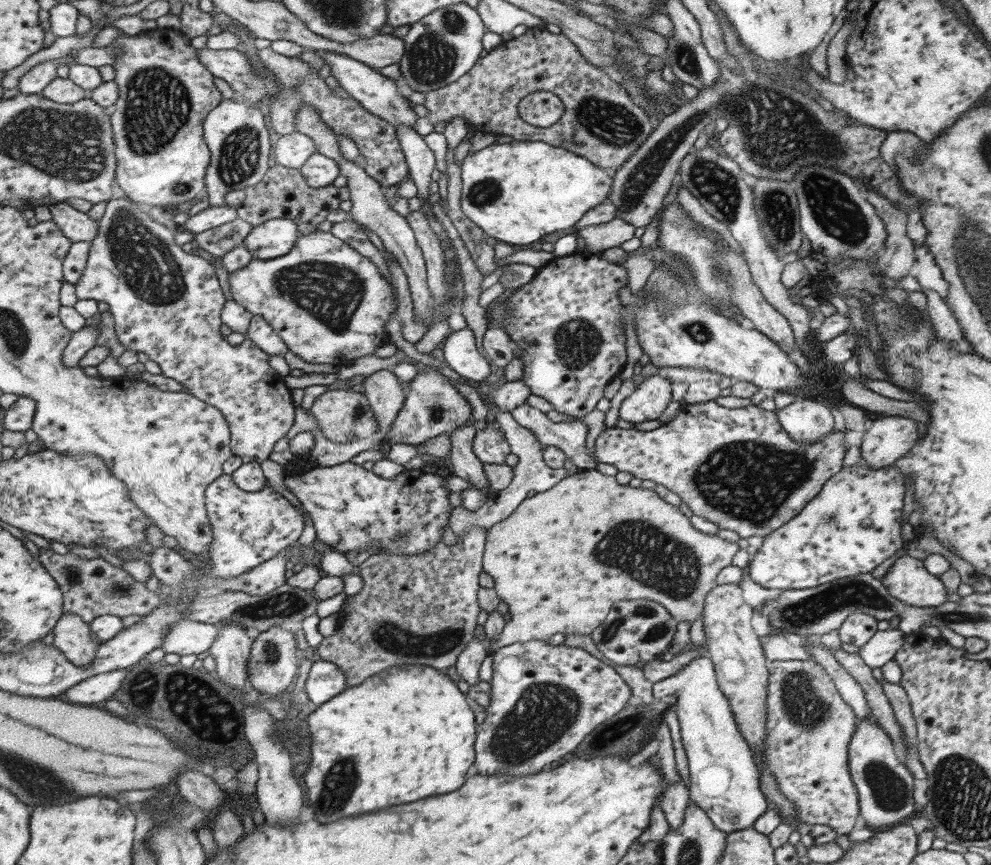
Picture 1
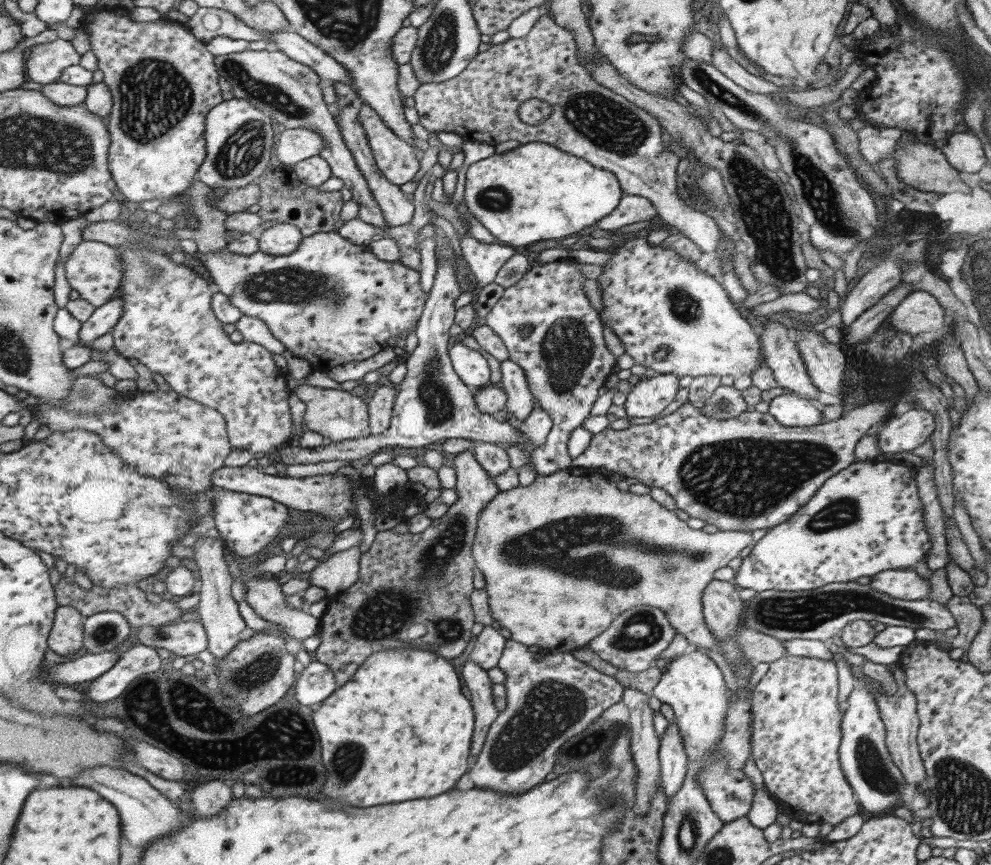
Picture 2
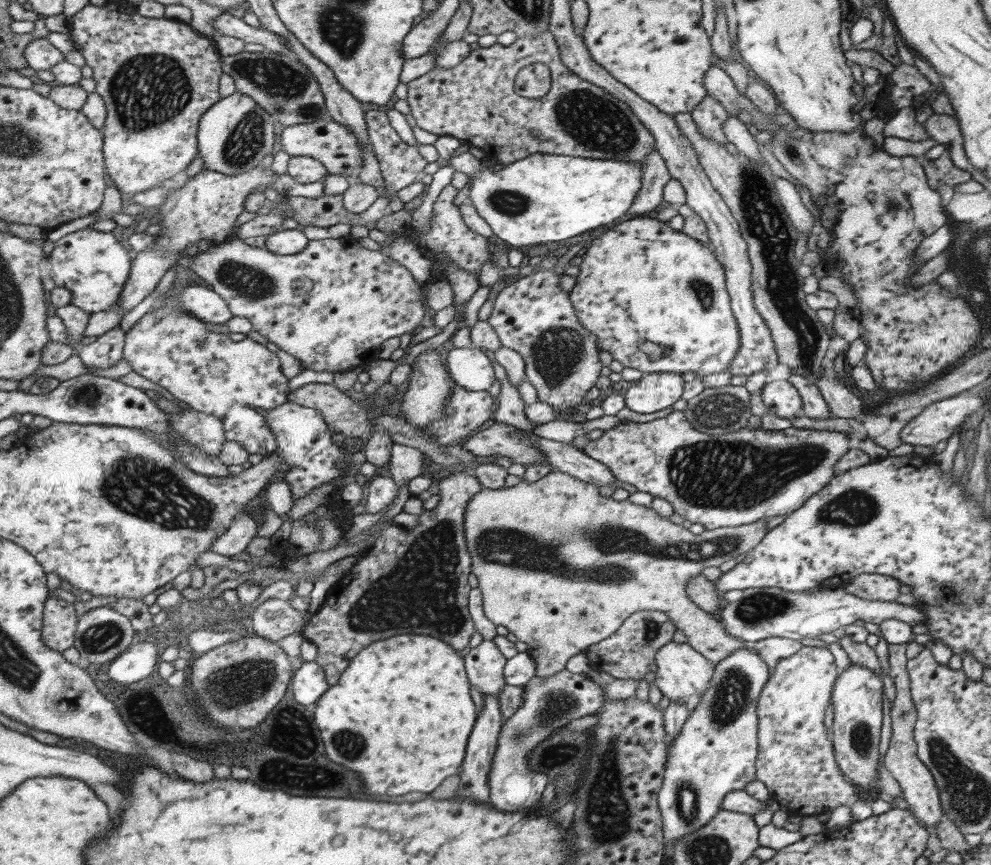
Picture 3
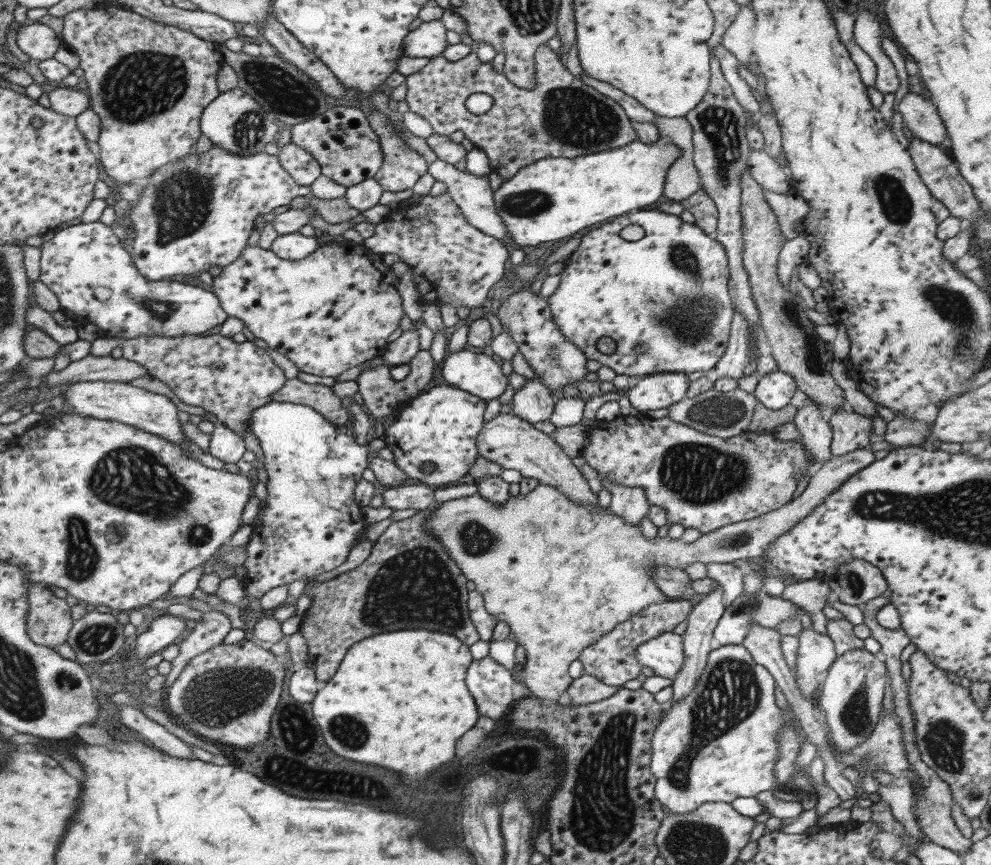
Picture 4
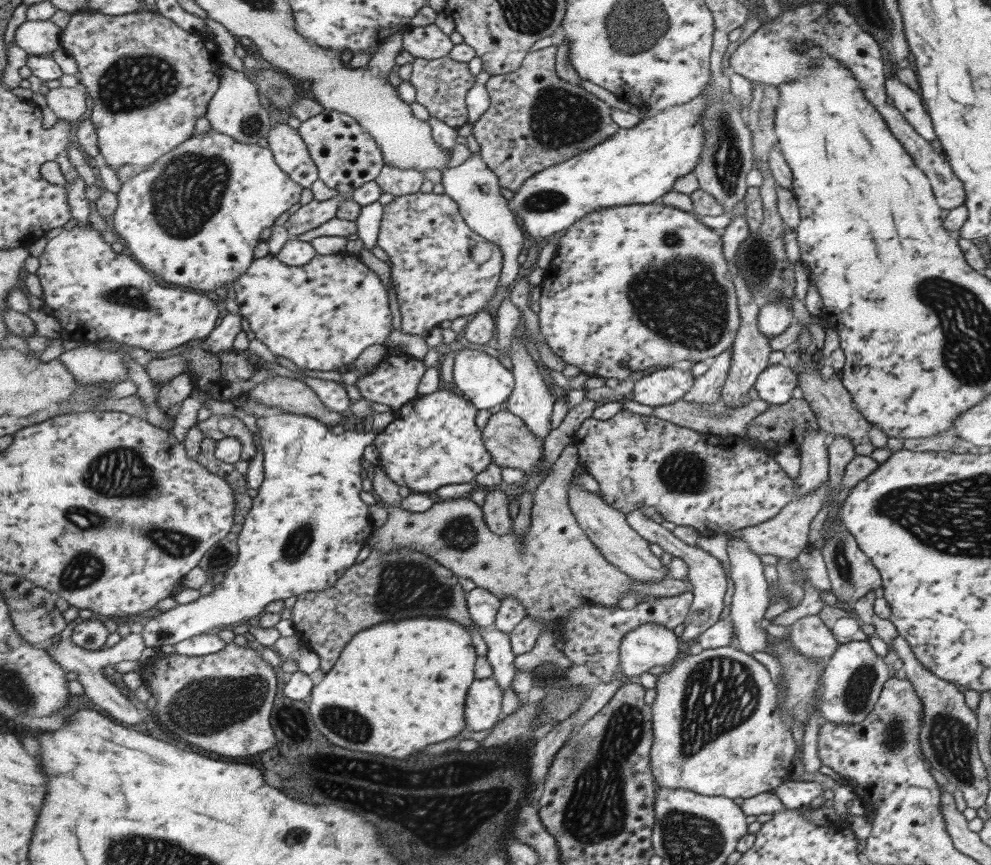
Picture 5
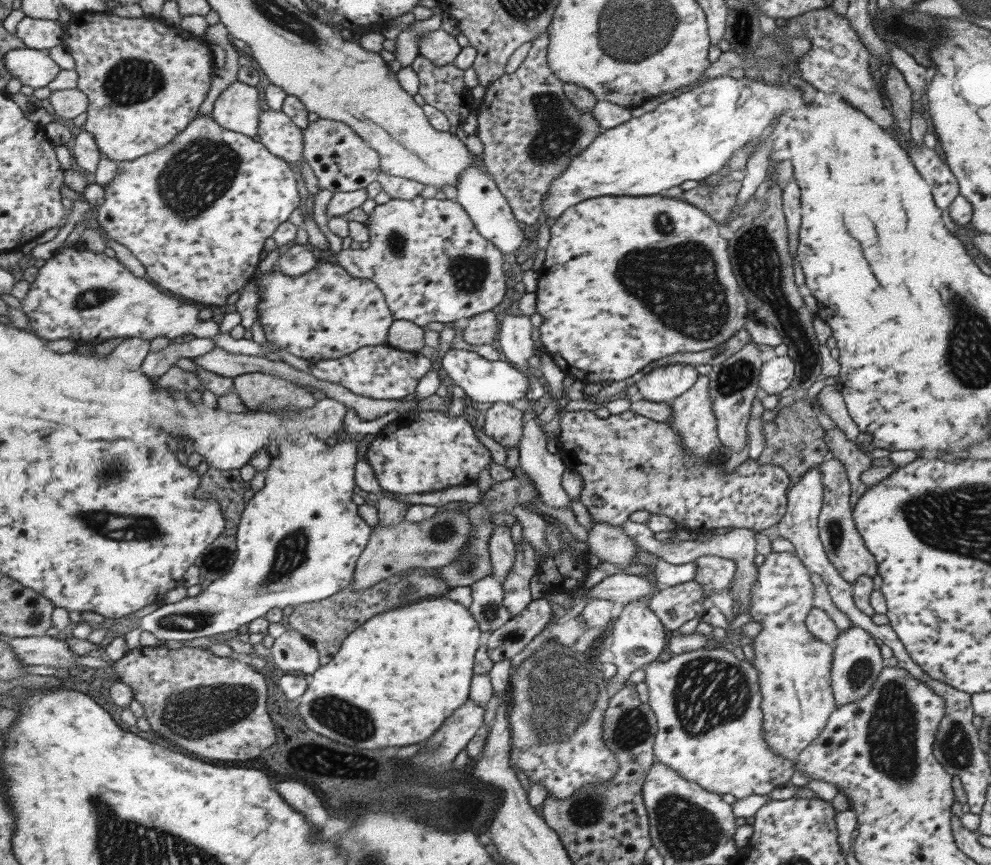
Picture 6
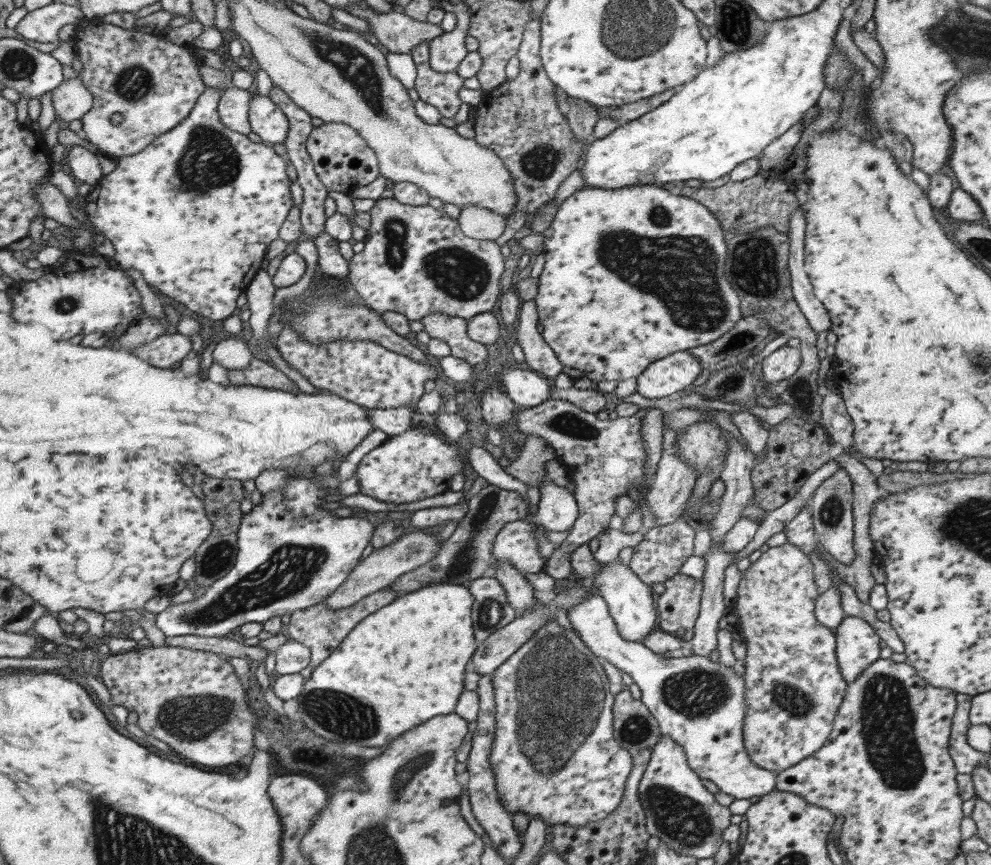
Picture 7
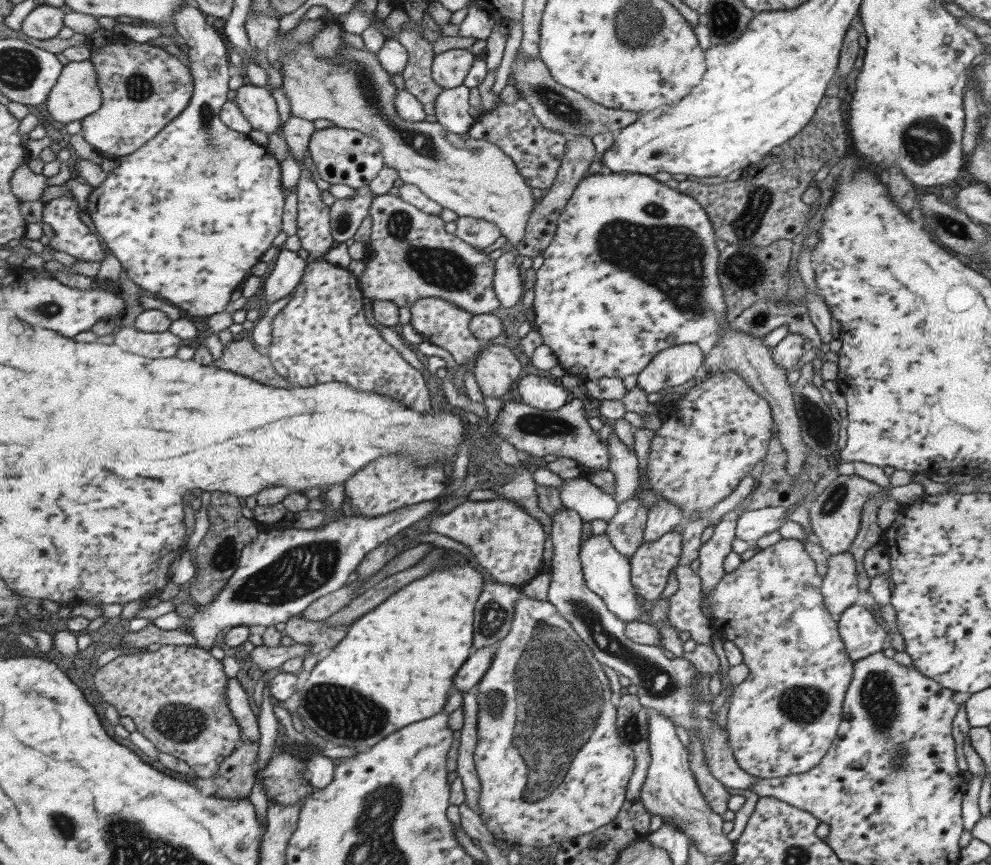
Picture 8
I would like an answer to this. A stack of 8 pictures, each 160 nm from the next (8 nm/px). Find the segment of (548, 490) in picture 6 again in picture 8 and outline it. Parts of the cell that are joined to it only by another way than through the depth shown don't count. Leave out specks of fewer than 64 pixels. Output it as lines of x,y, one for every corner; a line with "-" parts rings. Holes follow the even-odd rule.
561,506
550,517
550,541
552,557
550,560
550,583
546,600
571,625
577,636
589,647
593,656
605,666
612,668
617,675
625,676
630,684
637,686
636,697
646,710
655,710
661,718
667,718
673,726
679,725
685,731
699,733
703,760
709,774
729,789
751,790
759,779
743,772
733,759
727,732
723,726
722,713
712,713
710,705
701,701
700,687
694,678
699,675
696,668
685,658
667,659
664,650
653,645
637,645
624,635
624,622
607,610
601,597
591,592
584,583
578,548
580,547
581,523
579,515
571,509

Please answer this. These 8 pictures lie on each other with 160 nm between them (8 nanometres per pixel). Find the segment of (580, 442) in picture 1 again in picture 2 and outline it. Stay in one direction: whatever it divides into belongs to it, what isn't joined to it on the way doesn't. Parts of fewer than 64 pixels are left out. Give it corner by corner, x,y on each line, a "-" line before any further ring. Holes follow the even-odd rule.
511,359
502,360
500,367
501,380
499,384
506,394
504,408
515,418
523,420
533,410
535,402
525,382
525,376
521,368

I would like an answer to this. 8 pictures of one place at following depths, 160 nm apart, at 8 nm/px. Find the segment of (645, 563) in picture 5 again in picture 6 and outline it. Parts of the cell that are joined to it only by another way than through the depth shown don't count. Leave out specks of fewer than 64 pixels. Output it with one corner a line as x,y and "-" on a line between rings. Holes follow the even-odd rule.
592,520
591,529
587,533
587,552
595,554
600,560
615,564
619,568
618,572
637,564
637,560
630,561
637,544
622,531
620,525
611,526
606,522

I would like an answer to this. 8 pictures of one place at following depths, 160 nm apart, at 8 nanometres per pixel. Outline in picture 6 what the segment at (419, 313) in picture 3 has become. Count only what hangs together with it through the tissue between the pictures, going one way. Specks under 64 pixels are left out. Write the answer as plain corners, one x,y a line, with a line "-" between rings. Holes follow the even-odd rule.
326,259
314,270
301,277
291,277
279,270
261,271
255,275
253,281
260,285
257,315
261,328
269,341
276,342
283,350
312,361
319,359
338,359
364,346
387,345
390,328
395,318
391,308
387,305
386,296
377,282
371,279
359,279
351,275
345,267

